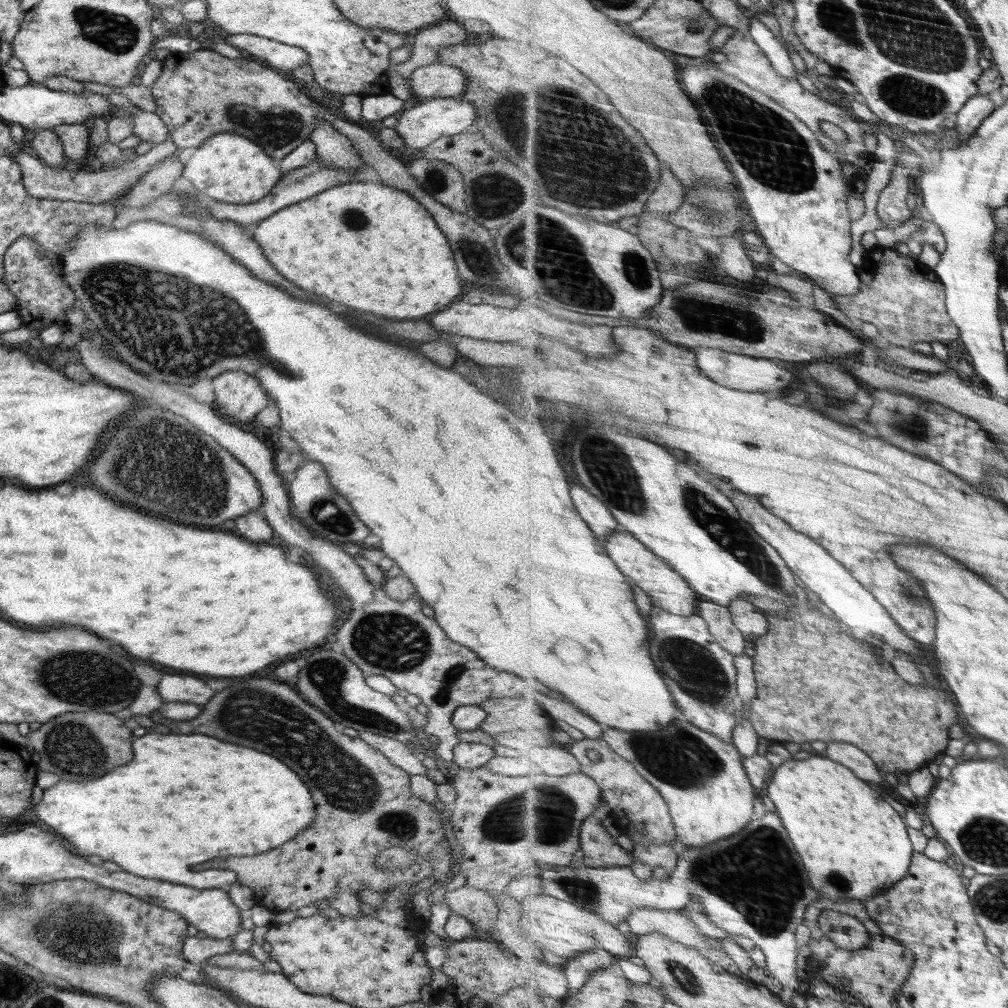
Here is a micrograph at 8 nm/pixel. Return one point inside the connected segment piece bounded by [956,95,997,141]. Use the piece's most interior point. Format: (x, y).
(969, 120)

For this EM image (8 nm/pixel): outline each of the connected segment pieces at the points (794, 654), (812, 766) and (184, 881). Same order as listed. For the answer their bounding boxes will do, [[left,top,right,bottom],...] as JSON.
[[750,612,960,780],[767,756,915,902],[34,732,316,891]]

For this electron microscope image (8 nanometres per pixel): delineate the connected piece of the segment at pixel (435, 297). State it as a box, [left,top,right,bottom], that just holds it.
[252,180,464,318]

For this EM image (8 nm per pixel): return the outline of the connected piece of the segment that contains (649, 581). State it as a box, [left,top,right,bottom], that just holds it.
[602,532,703,616]

